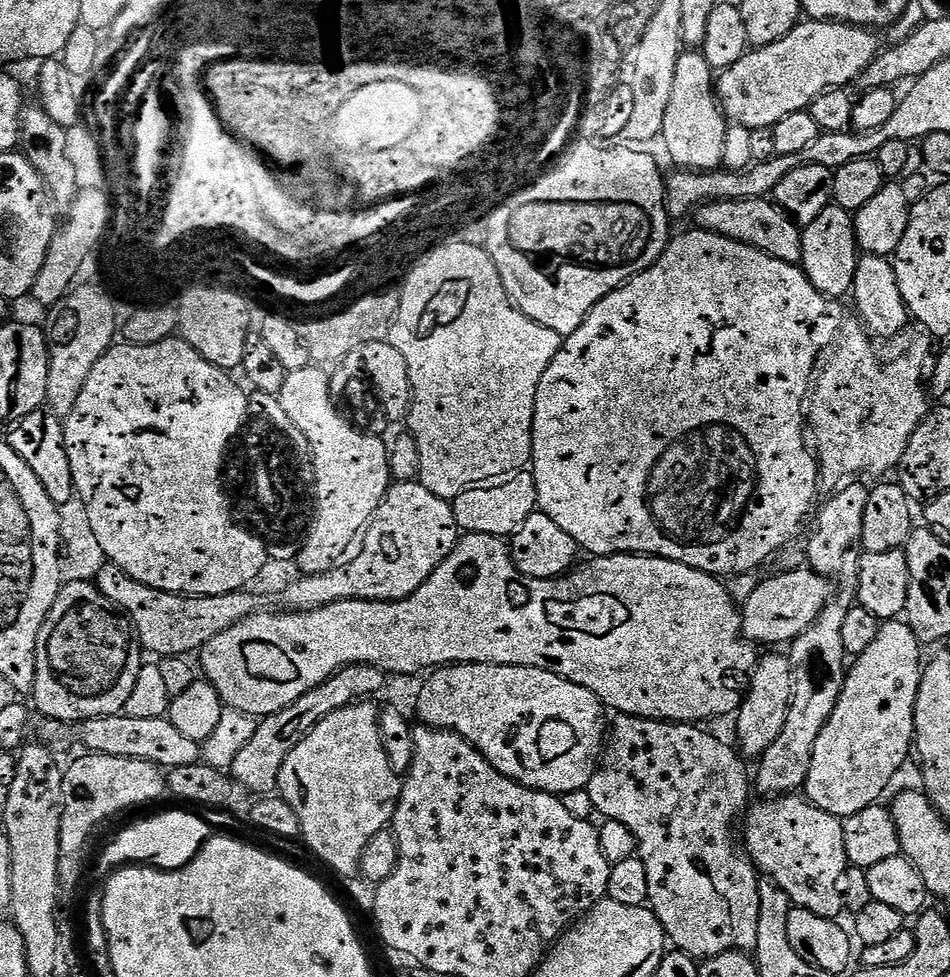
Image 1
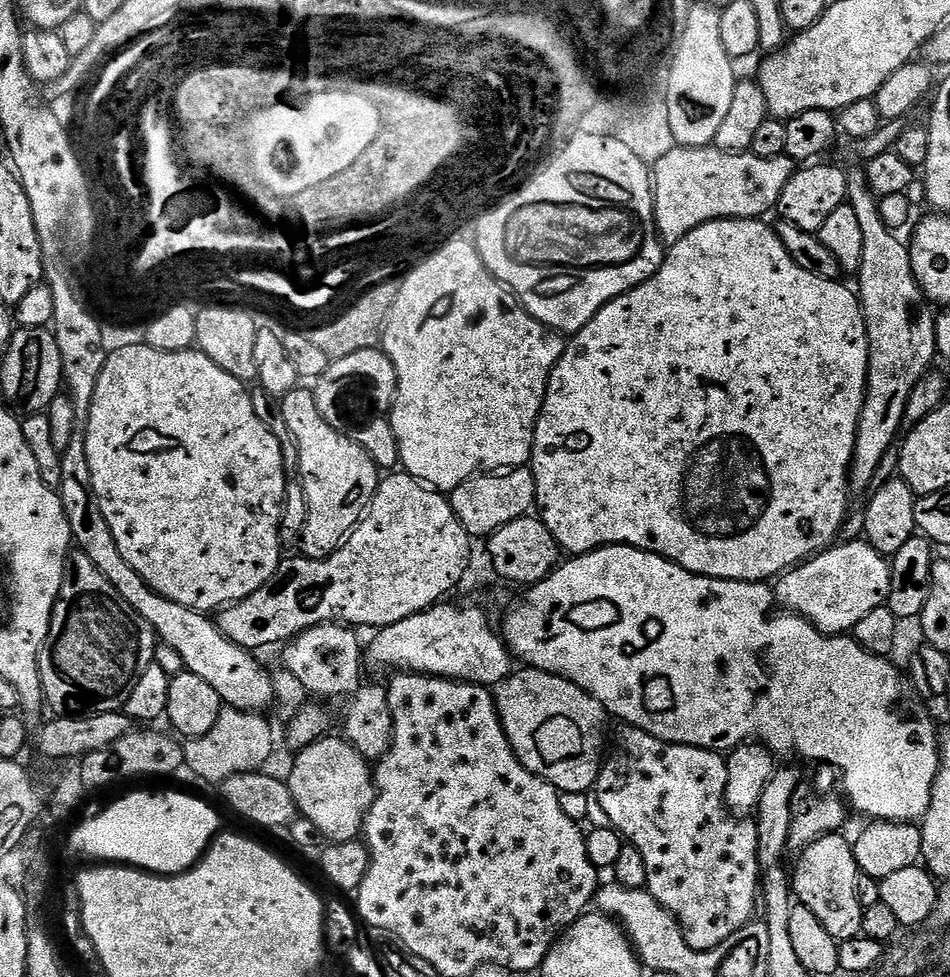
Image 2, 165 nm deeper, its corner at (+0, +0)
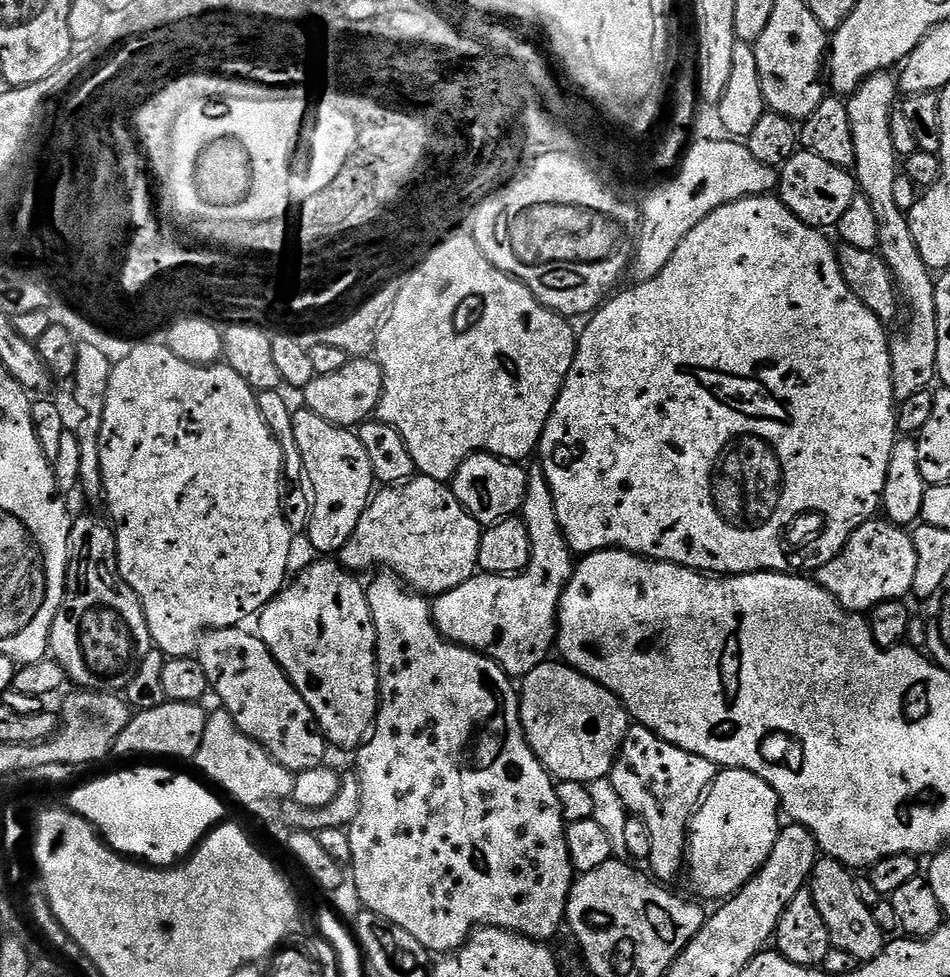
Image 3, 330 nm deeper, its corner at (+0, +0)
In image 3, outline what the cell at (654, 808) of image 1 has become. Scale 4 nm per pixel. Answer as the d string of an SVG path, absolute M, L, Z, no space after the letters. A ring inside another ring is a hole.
M632 726L625 734L610 779L625 808L644 820L650 829L650 858L646 864L652 867L651 875L657 881L668 882L664 880L672 880L685 871L690 817L717 771L716 765L706 758L659 740L648 728Z

